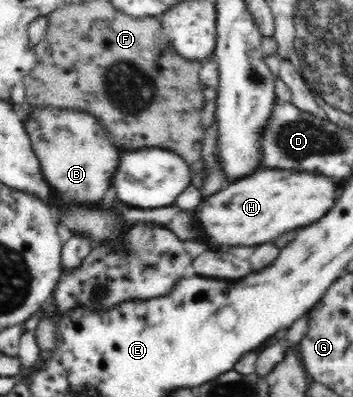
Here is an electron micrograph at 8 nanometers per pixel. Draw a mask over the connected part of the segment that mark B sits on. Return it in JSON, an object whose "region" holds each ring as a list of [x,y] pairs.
{"region":[[[34,107],[25,121],[32,132],[31,145],[38,156],[43,177],[56,199],[79,204],[102,202],[104,192],[111,188],[110,178],[118,166],[120,152],[106,136],[106,128],[100,120],[79,110]]]}

